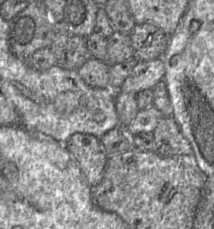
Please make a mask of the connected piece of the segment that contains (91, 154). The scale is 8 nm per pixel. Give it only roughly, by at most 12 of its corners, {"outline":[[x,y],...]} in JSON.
{"outline":[[75,133],[66,144],[88,184],[103,179],[109,156],[94,135]]}

